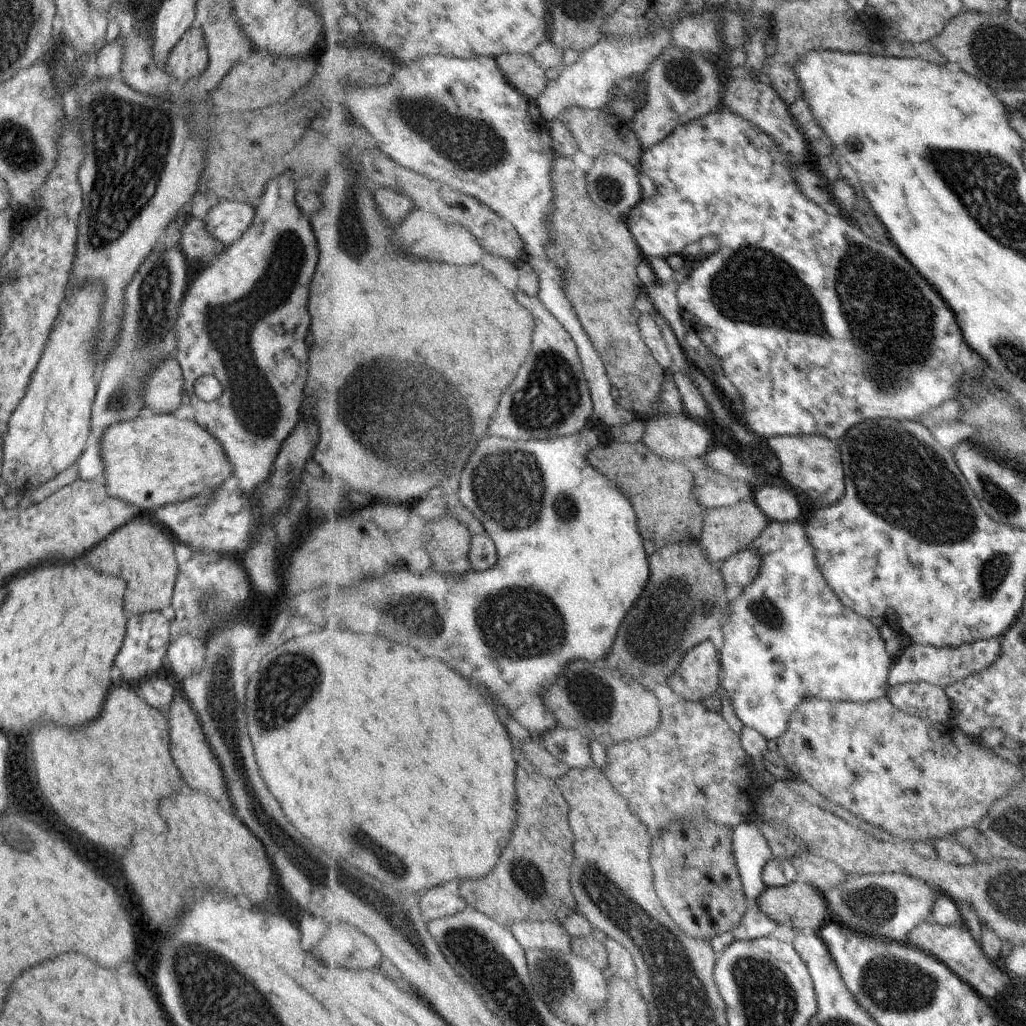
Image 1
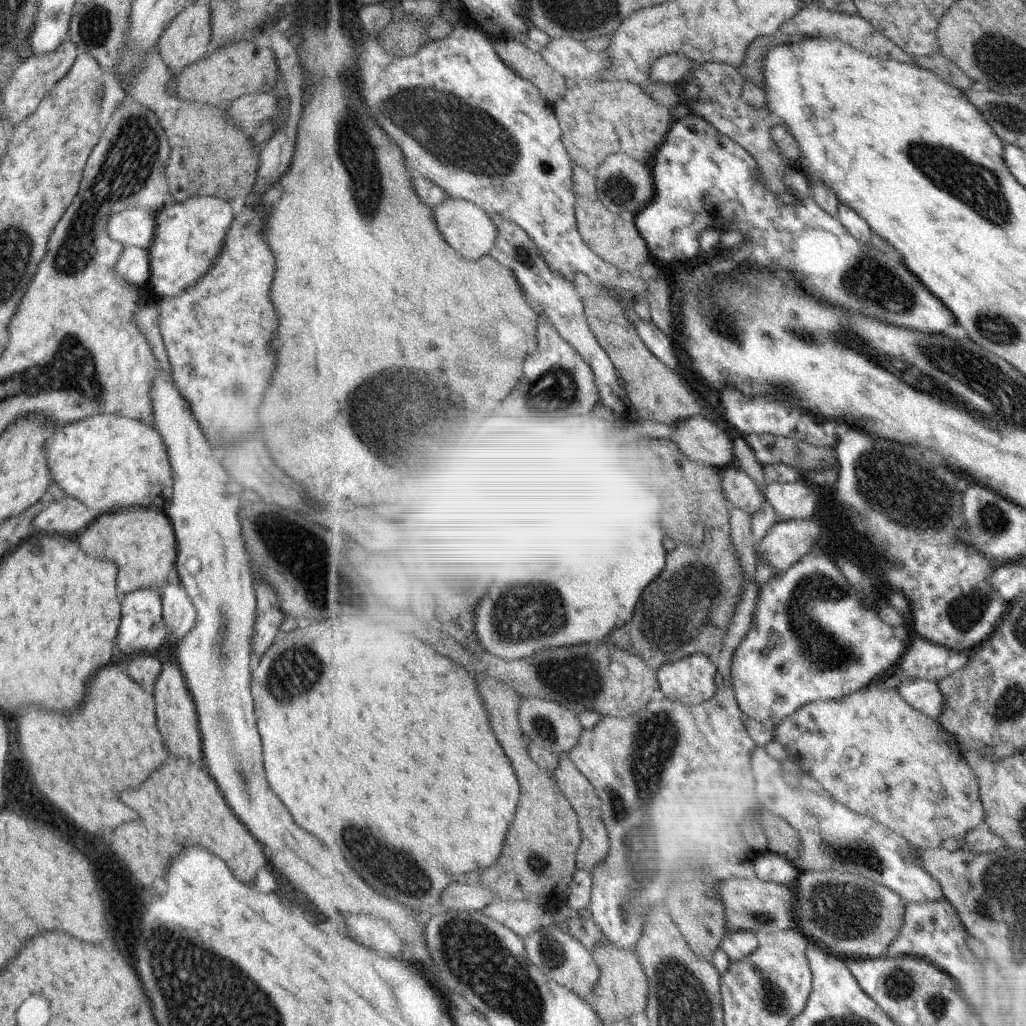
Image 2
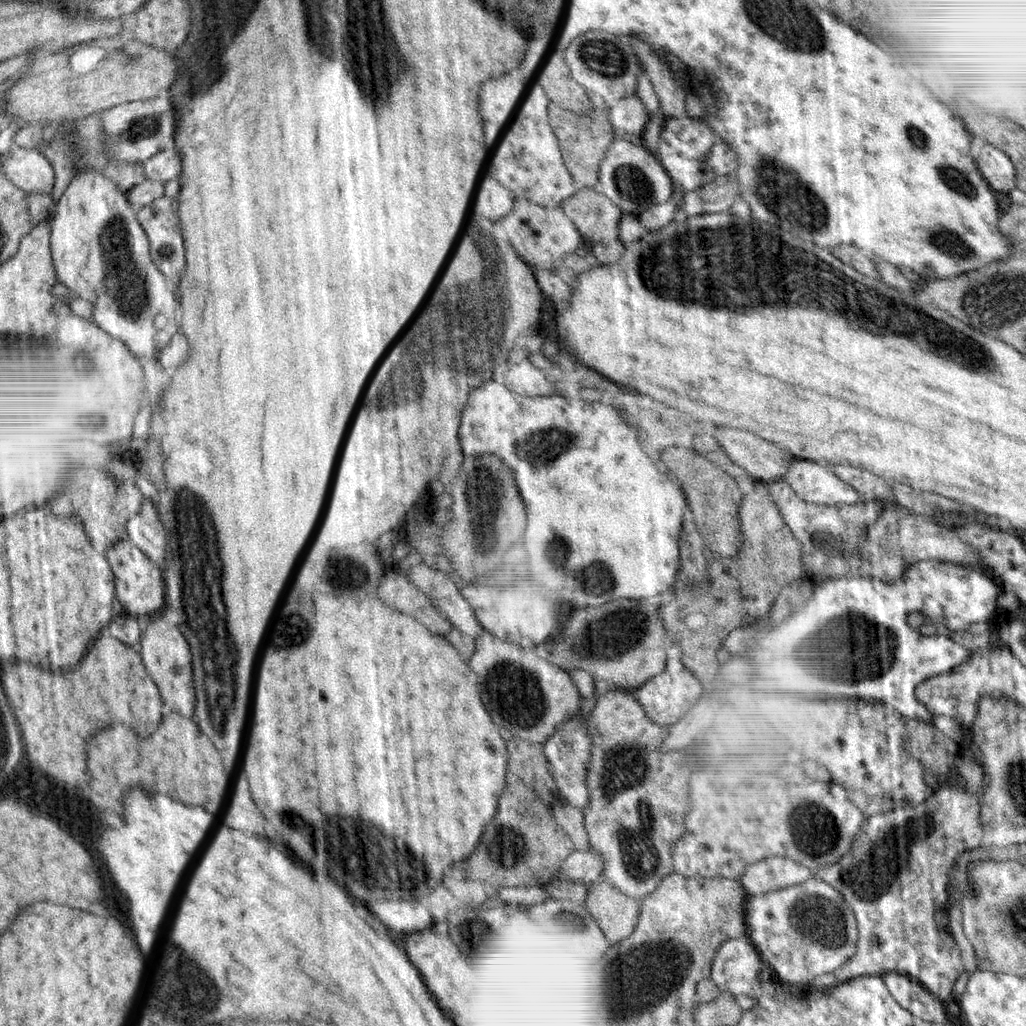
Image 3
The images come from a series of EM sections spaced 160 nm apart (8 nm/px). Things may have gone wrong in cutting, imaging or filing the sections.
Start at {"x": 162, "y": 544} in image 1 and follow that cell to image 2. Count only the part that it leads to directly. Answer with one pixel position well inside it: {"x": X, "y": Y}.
{"x": 140, "y": 540}

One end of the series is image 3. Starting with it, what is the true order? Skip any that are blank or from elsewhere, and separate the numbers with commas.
3, 2, 1

